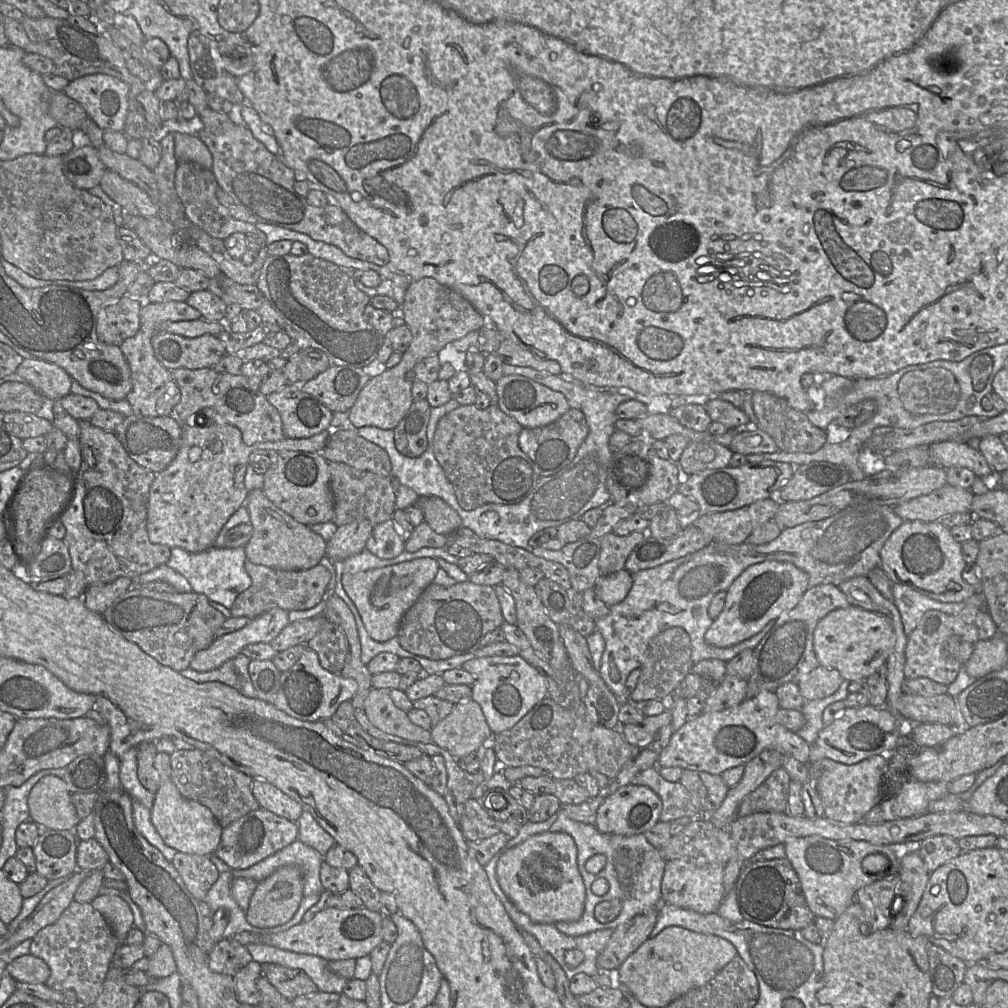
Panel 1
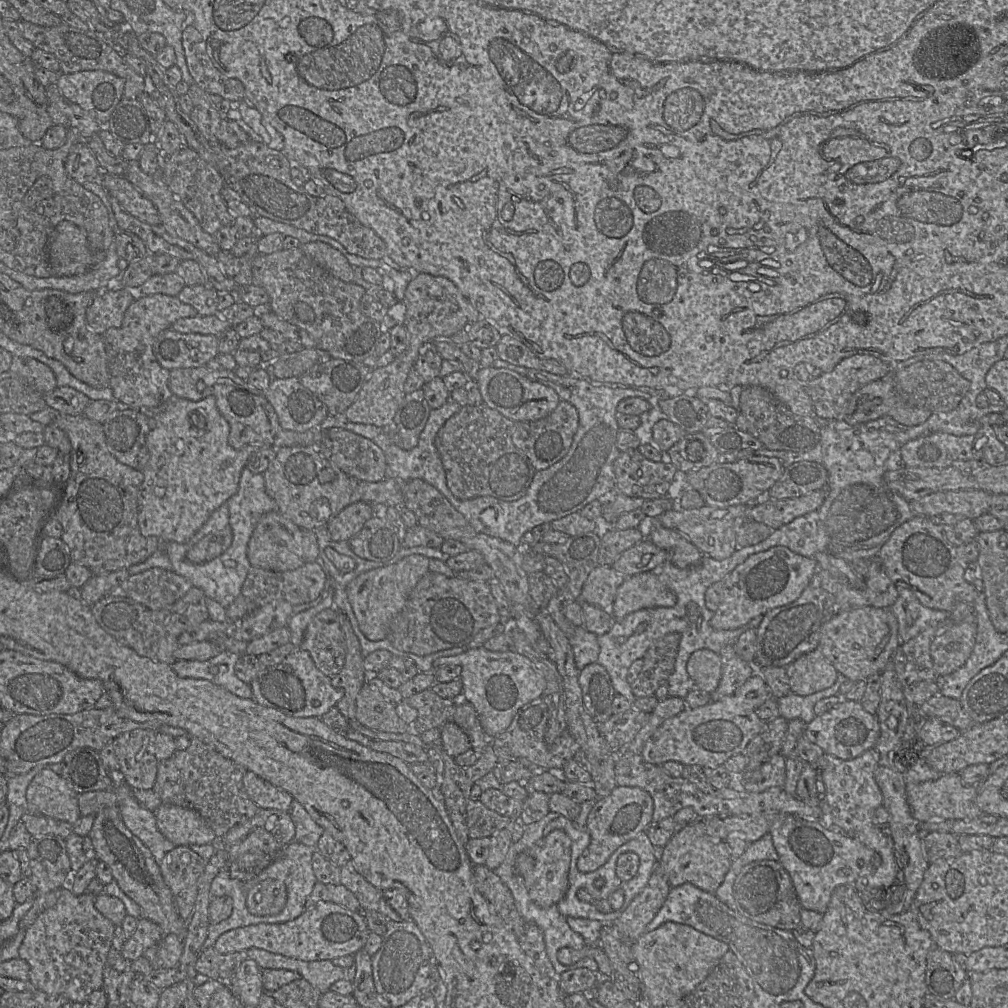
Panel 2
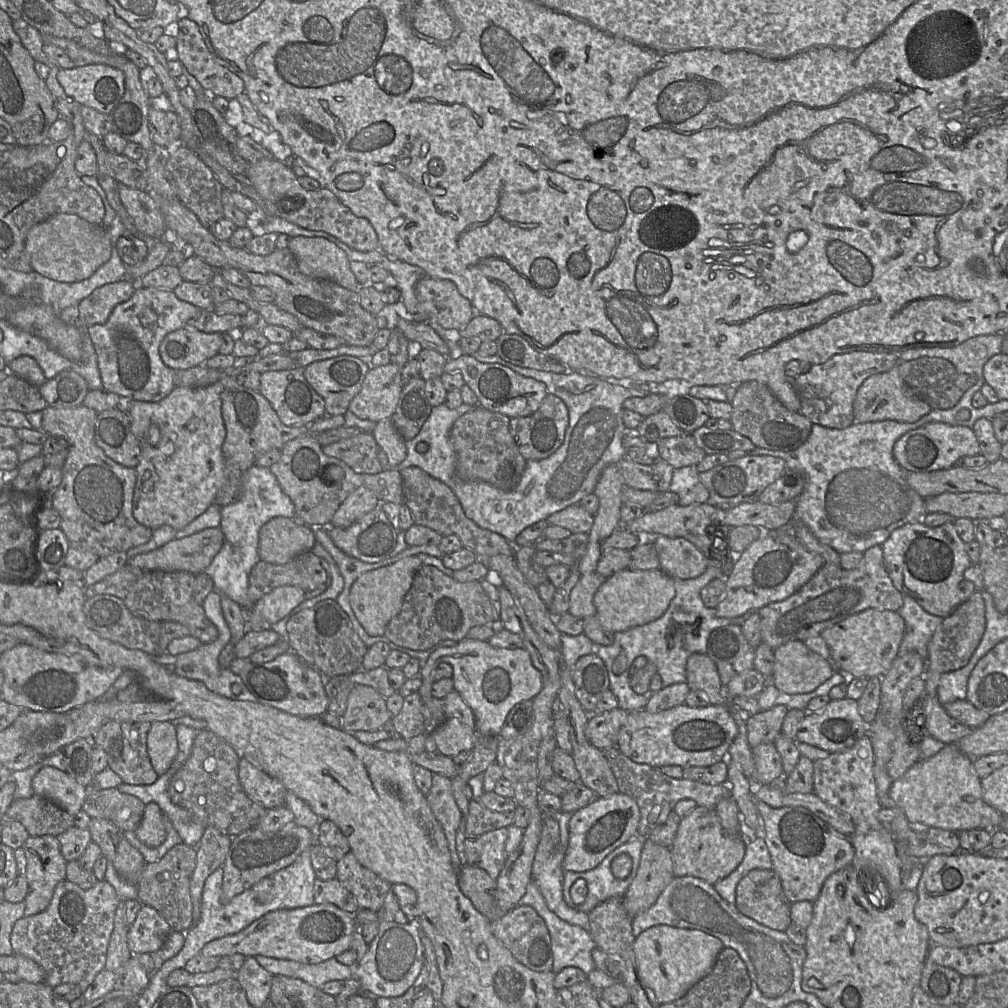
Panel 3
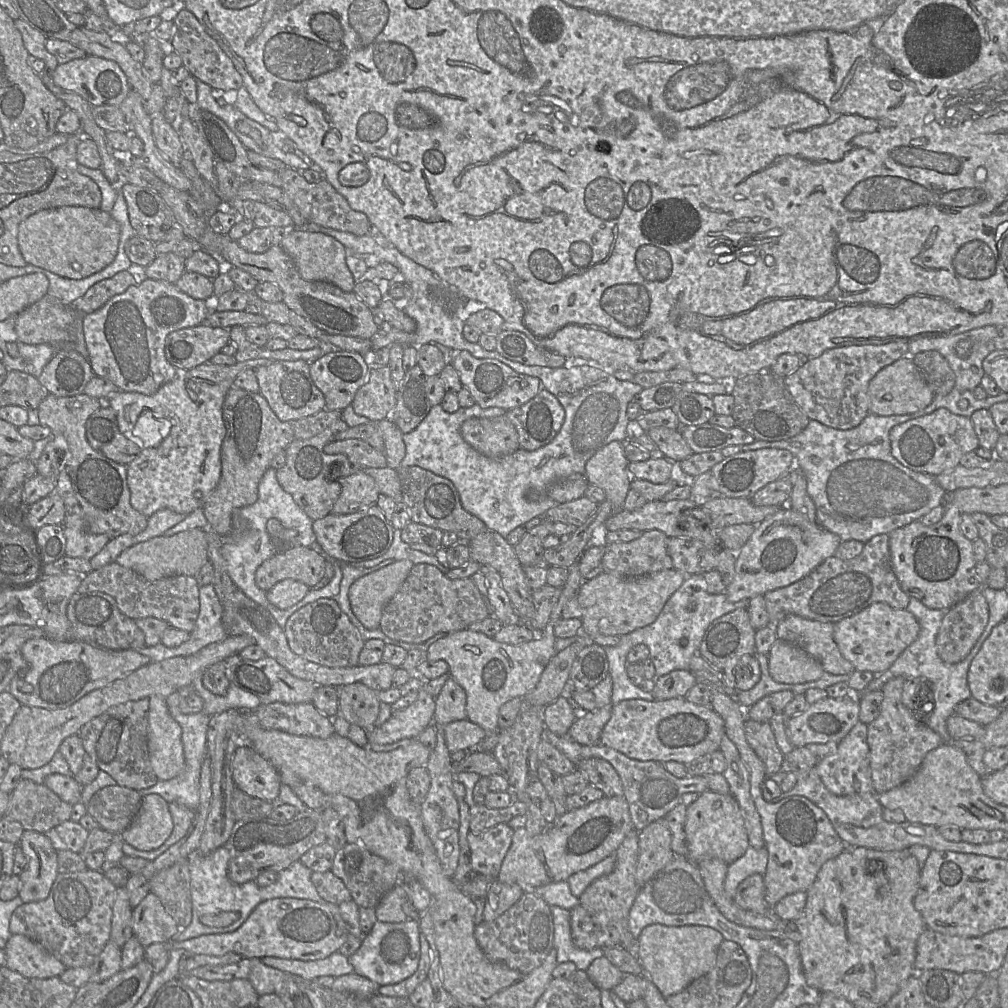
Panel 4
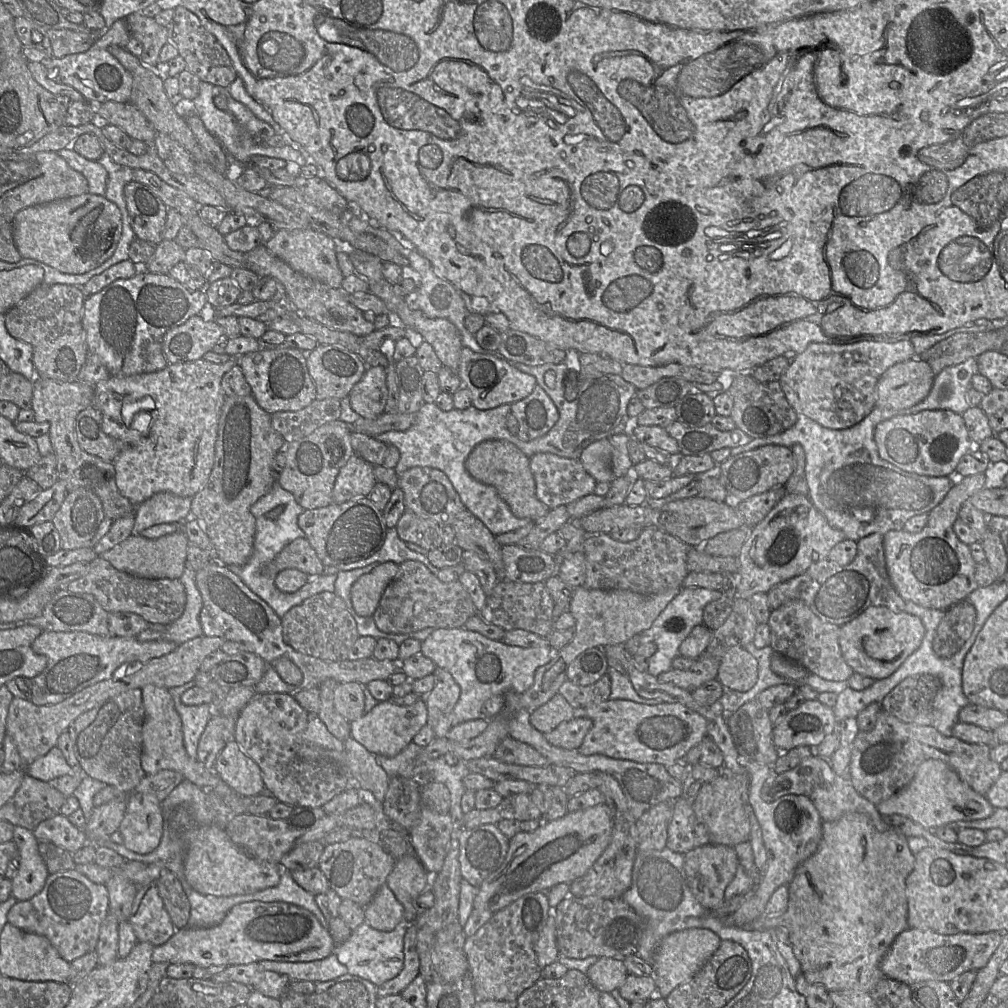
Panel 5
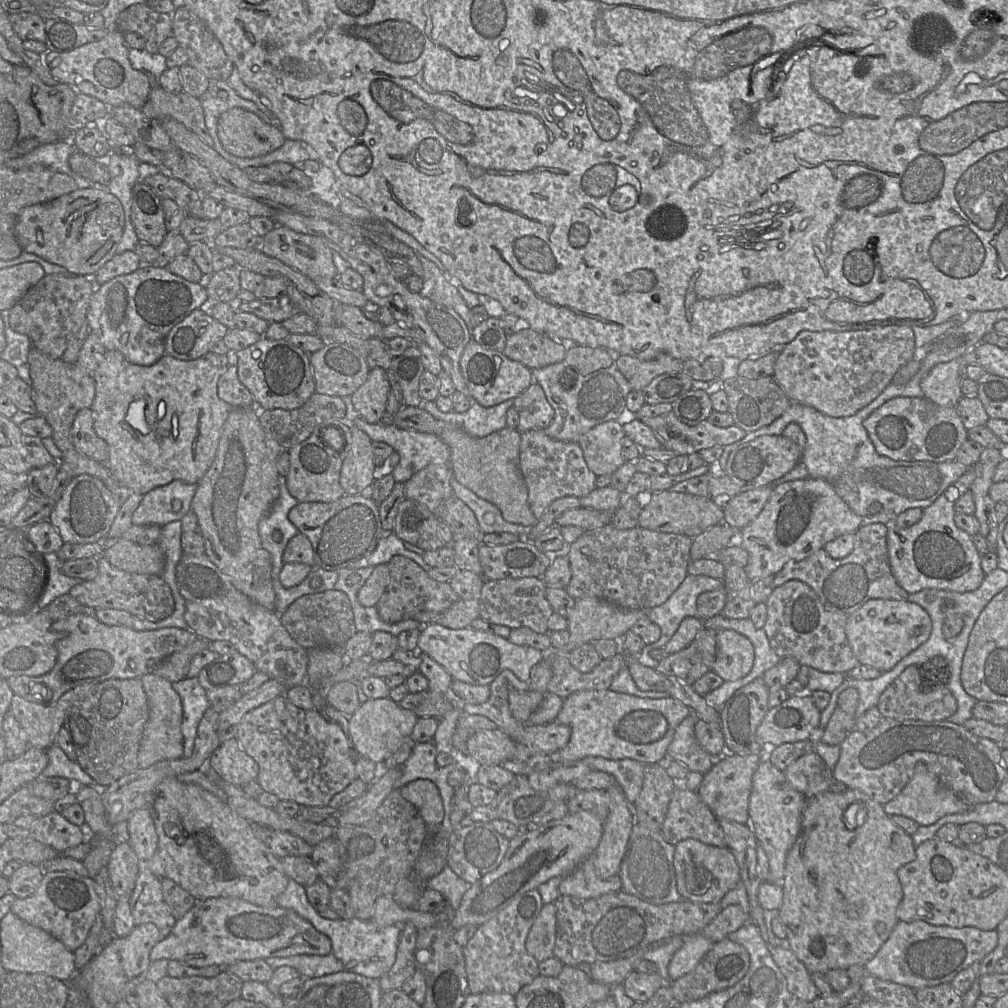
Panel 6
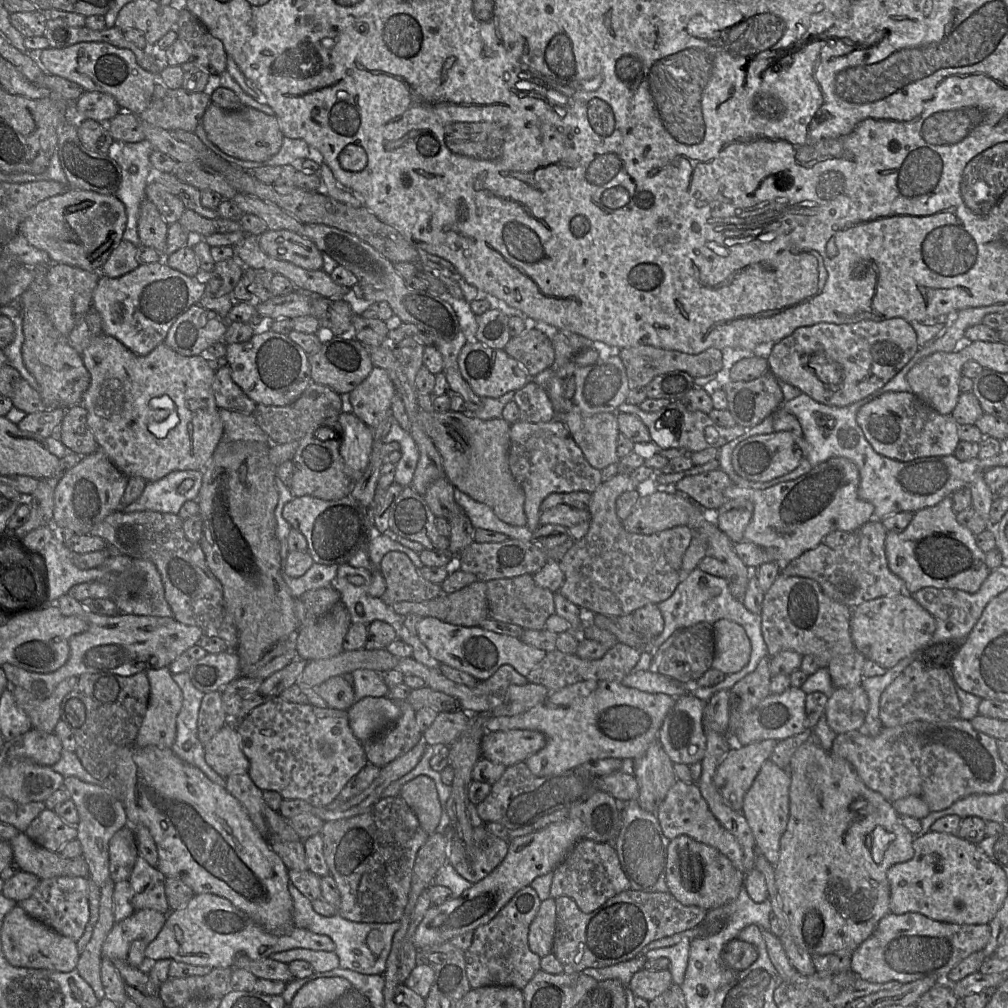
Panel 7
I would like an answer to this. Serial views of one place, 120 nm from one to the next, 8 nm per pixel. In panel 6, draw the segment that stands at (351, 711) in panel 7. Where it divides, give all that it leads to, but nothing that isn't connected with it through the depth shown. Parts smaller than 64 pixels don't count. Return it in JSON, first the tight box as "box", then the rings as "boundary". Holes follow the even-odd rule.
{"box":[349,697,418,764],"boundary":[[[390,697],[368,699],[349,716],[349,733],[352,746],[356,753],[379,764],[393,755],[401,747],[404,739],[411,736],[418,716],[405,708],[402,708]]]}

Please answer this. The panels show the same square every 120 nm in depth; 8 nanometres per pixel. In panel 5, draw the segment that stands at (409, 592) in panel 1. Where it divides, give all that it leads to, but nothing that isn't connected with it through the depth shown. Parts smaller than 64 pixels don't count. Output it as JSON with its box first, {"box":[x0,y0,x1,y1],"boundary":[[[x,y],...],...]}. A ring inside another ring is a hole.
{"box":[351,562,399,617],"boundary":[[[394,562],[381,563],[371,573],[363,575],[354,583],[351,600],[357,615],[373,617],[386,588],[398,570],[399,565]]]}

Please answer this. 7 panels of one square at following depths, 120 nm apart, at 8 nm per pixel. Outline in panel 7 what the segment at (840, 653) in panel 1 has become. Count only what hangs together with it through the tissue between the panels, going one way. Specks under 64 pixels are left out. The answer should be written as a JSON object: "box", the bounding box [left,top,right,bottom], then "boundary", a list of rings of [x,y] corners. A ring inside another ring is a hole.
{"box":[850,592,936,670],"boundary":[[[907,592],[869,600],[851,611],[850,633],[856,650],[887,670],[929,645],[936,628],[935,618]]]}

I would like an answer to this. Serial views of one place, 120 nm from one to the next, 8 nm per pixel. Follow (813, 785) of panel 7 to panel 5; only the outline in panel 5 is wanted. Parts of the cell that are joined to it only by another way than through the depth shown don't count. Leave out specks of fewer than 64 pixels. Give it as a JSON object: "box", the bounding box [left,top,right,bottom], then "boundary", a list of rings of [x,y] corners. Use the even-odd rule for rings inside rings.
{"box":[738,812,916,993],"boundary":[[[849,812],[849,813],[846,813],[845,815],[843,815],[838,820],[835,820],[835,821],[832,821],[832,822],[826,822],[826,821],[824,822],[823,821],[823,823],[822,823],[822,838],[821,838],[821,841],[819,843],[819,846],[818,846],[816,852],[797,867],[793,879],[788,884],[789,901],[788,901],[788,906],[787,906],[786,910],[782,914],[778,914],[778,915],[763,915],[763,916],[759,917],[757,920],[755,920],[754,922],[752,922],[748,926],[738,926],[738,927],[748,927],[748,928],[752,928],[752,929],[755,929],[755,930],[772,930],[772,929],[777,928],[779,926],[786,927],[788,929],[789,935],[790,935],[790,945],[791,945],[791,947],[794,951],[794,954],[795,954],[797,960],[799,961],[799,963],[801,965],[802,974],[804,975],[804,977],[806,978],[806,980],[808,982],[810,982],[812,984],[821,985],[825,989],[827,989],[828,991],[857,990],[857,991],[861,991],[861,992],[870,992],[871,993],[873,988],[875,987],[875,985],[883,977],[885,977],[882,970],[881,970],[882,960],[884,959],[884,957],[888,953],[891,945],[893,944],[895,939],[898,937],[898,935],[900,933],[902,933],[904,930],[906,930],[907,928],[909,928],[908,927],[908,902],[907,902],[907,895],[906,895],[906,879],[909,876],[909,874],[912,872],[912,870],[914,869],[915,862],[916,862],[916,855],[914,855],[911,852],[909,845],[908,845],[908,838],[906,836],[904,836],[897,829],[888,829],[886,831],[879,831],[874,826],[871,819],[865,814],[856,813],[856,812]]]}

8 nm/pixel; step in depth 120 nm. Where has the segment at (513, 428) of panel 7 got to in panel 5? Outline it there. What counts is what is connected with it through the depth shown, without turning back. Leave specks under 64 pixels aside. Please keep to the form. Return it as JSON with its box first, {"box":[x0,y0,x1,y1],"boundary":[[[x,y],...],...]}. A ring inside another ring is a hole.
{"box":[529,453,597,510],"boundary":[[[537,453],[529,458],[529,463],[536,495],[550,510],[594,493],[597,481],[587,473],[580,459]]]}

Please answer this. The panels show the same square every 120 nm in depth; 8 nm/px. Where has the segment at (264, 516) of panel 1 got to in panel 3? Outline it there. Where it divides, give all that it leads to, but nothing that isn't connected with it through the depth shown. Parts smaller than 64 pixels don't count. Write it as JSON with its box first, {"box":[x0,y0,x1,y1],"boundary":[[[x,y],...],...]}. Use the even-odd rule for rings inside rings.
{"box":[259,516,316,564],"boundary":[[[278,516],[267,521],[259,531],[260,560],[272,564],[286,564],[297,555],[311,551],[316,536],[311,527],[298,520]]]}

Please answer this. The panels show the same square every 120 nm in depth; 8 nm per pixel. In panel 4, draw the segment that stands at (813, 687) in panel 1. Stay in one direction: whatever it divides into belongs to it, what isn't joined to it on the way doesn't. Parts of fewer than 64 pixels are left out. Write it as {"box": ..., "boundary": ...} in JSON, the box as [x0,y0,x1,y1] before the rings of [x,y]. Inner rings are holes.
{"box":[768,639,824,684],"boundary":[[[777,639],[768,654],[771,678],[783,684],[803,684],[818,680],[824,670],[820,662],[802,648]]]}

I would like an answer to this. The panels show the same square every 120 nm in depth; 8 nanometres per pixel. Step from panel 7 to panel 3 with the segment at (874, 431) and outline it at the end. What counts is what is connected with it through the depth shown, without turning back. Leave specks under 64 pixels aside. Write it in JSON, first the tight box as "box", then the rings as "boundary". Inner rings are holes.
{"box":[893,422,980,472],"boundary":[[[941,422],[927,423],[901,436],[894,444],[893,455],[906,472],[931,472],[948,469],[964,456],[980,454],[980,447],[972,428]]]}

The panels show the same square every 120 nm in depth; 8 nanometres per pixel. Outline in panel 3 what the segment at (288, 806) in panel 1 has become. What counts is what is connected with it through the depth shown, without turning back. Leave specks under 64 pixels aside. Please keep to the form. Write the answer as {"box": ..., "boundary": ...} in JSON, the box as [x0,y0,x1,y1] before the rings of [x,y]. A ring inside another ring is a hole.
{"box":[238,757,288,810],"boundary":[[[244,757],[239,761],[238,776],[248,796],[267,810],[285,805],[288,790],[284,784]]]}

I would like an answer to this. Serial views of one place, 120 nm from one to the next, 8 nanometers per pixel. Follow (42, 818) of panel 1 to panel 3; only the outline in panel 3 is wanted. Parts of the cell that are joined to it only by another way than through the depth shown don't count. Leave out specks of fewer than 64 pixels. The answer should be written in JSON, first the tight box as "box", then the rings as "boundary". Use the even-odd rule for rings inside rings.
{"box":[31,766,89,817],"boundary":[[[51,766],[41,768],[31,784],[34,794],[54,802],[73,817],[82,810],[89,791],[66,771]]]}

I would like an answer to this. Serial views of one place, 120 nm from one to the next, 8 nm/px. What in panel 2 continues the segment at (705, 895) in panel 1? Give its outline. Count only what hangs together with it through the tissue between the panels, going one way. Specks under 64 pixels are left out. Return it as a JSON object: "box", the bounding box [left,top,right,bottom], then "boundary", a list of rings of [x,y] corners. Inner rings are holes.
{"box":[659,817,733,894],"boundary":[[[699,817],[688,825],[679,827],[669,842],[659,850],[659,863],[665,870],[671,888],[685,883],[715,894],[731,868],[733,858],[725,841],[705,832]]]}

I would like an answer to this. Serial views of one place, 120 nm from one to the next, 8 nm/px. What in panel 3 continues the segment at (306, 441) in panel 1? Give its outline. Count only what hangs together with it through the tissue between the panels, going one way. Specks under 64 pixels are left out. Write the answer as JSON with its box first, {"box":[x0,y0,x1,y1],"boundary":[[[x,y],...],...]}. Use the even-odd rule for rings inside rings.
{"box":[120,381,226,530],"boundary":[[[220,381],[204,387],[175,387],[158,402],[128,400],[120,409],[129,415],[131,431],[142,447],[141,460],[135,467],[137,478],[133,496],[133,516],[139,524],[152,530],[163,525],[181,530],[214,503],[225,481],[222,446],[226,428],[222,417],[222,391]],[[151,425],[160,429],[160,441],[157,445],[151,445],[147,440]]]}

